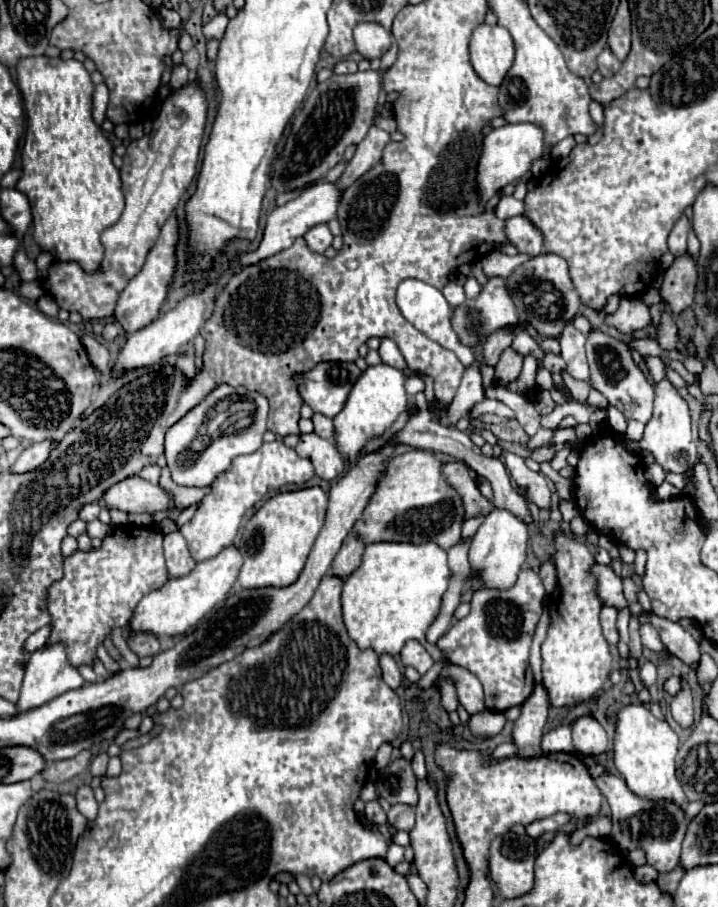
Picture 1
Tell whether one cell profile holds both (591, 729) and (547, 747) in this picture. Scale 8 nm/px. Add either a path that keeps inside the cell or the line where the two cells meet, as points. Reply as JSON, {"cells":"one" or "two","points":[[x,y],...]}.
{"cells":"two","points":[[574,753],[575,747],[573,739],[571,738],[571,728],[573,727],[575,720]]}

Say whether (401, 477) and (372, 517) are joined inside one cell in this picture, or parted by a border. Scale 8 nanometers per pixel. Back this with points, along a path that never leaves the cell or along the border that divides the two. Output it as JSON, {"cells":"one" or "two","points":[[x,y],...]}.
{"cells":"one","points":[[394,494]]}

